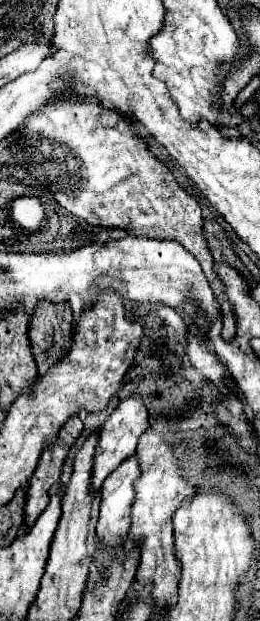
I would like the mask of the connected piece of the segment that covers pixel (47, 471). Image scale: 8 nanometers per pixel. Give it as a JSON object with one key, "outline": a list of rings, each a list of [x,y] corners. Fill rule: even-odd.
{"outline":[[[74,413],[74,417],[70,417],[66,421],[66,425],[60,429],[58,437],[54,443],[48,443],[46,449],[40,455],[40,463],[30,479],[30,499],[26,503],[26,525],[32,525],[32,521],[36,521],[38,513],[44,509],[44,505],[48,505],[48,489],[60,481],[60,471],[62,471],[62,463],[68,455],[70,445],[76,441],[76,437],[80,437],[82,433],[82,419],[78,413]]]}

